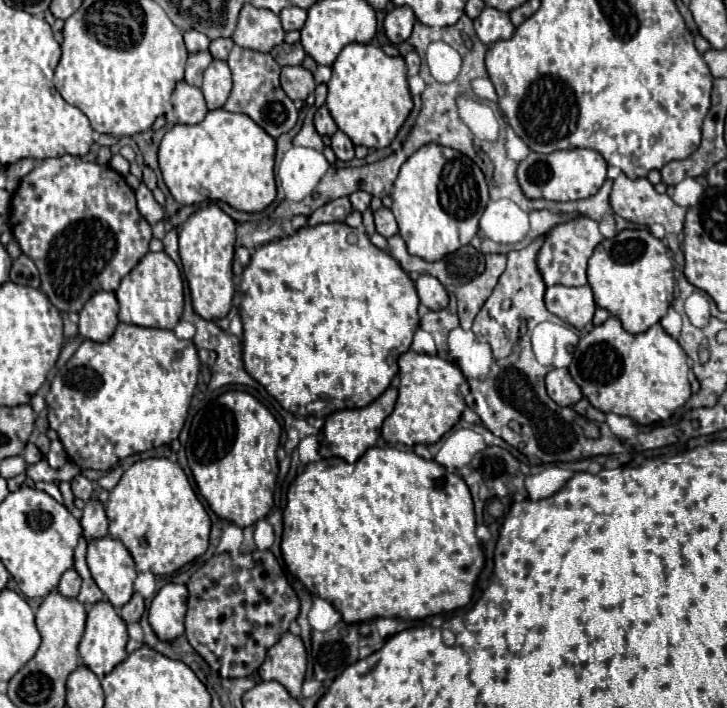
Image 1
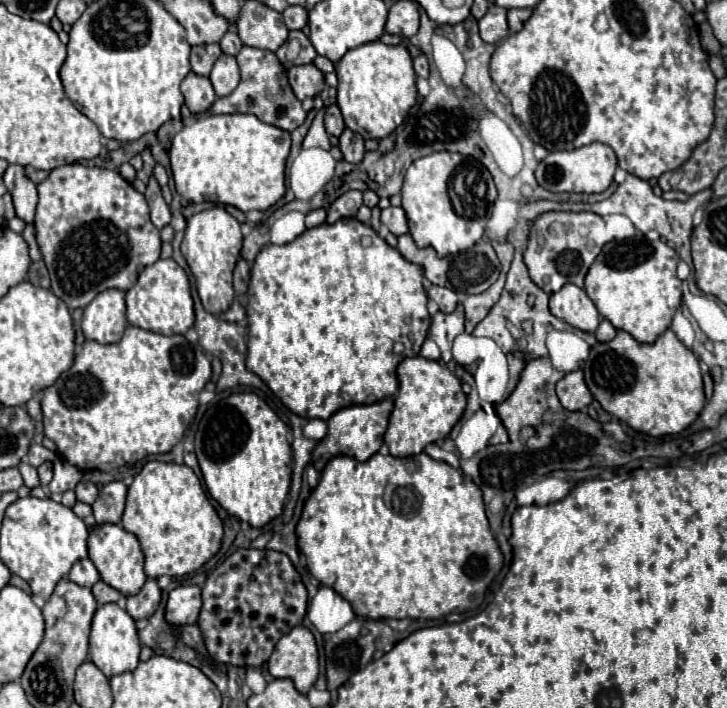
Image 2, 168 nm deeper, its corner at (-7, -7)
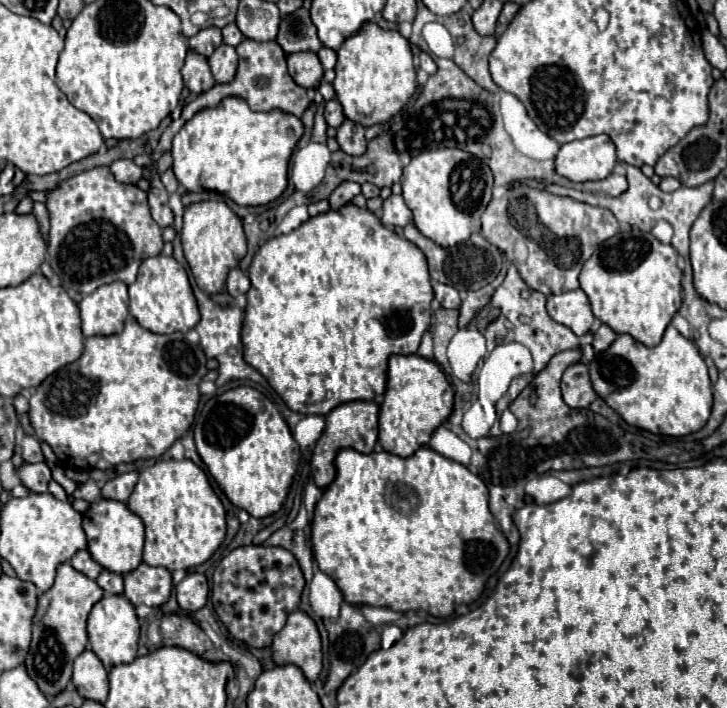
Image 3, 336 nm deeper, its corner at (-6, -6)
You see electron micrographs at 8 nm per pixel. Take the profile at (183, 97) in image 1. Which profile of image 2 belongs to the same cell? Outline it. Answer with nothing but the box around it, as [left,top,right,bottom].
[182,71,216,113]

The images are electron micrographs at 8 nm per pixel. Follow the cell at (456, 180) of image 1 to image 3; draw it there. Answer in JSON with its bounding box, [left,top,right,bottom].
[401,148,493,248]

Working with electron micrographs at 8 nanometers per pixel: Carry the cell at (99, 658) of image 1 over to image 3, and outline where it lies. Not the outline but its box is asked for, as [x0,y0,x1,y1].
[87,596,139,670]

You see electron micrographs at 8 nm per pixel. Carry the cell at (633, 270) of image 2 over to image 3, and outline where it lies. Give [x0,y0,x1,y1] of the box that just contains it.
[579,232,681,346]

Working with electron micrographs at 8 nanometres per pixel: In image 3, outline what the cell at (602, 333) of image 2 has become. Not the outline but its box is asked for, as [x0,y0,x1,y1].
[593,324,617,352]

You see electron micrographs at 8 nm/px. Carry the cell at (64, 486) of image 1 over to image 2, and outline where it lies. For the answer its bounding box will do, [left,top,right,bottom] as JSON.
[92,581,122,605]

